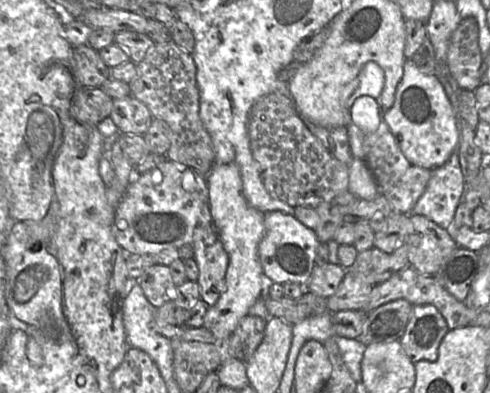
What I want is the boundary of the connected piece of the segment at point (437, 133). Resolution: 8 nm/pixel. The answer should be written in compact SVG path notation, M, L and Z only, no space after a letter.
M405 59L403 77L397 86L394 104L384 112L384 119L405 157L417 166L434 169L443 165L458 145L457 120L444 87L435 74L422 72L412 59Z

